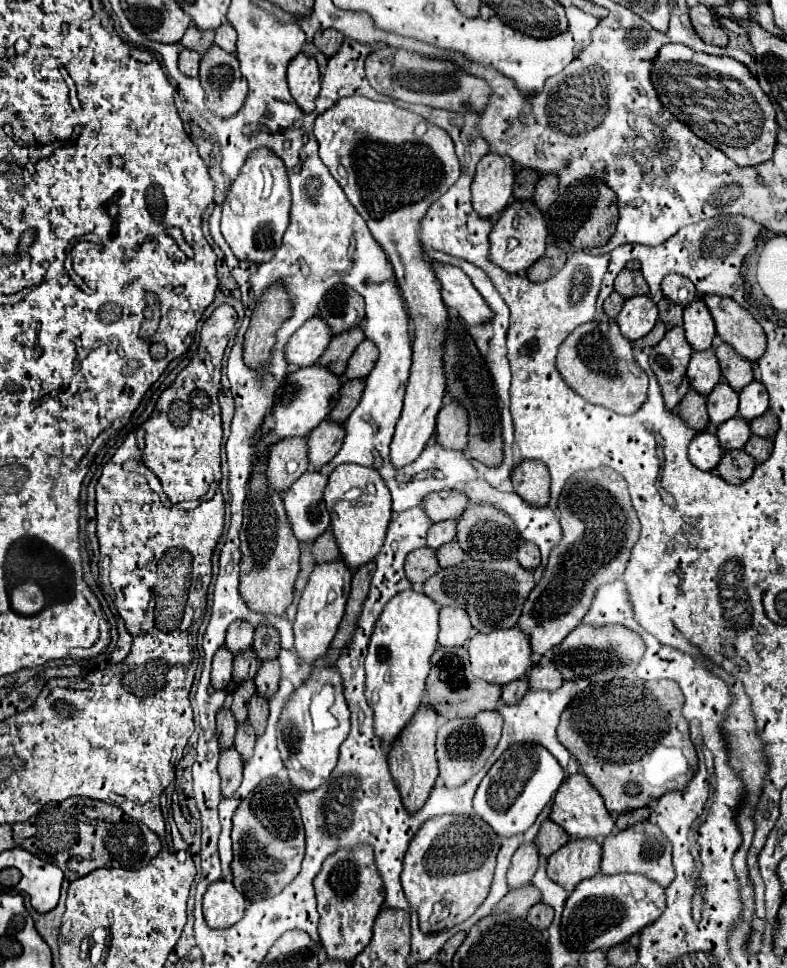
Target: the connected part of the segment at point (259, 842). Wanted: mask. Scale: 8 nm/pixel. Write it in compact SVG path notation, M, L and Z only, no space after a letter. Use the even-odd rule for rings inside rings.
M268 777L256 789L238 805L234 813L234 827L232 827L232 841L234 841L234 861L232 861L232 873L234 873L234 887L246 897L246 901L258 901L268 899L272 895L278 895L298 873L300 863L304 859L304 827L300 819L300 809L296 803L296 797L292 793L292 787L284 787L290 783L282 783L278 777Z

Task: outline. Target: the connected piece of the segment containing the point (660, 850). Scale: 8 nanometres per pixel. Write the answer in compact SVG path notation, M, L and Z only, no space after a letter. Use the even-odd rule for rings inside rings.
M650 821L636 823L628 829L612 833L602 843L604 855L602 855L602 873L604 875L616 875L616 873L640 873L654 881L658 881L662 887L668 887L672 879L676 877L672 867L672 845L664 837L658 825Z

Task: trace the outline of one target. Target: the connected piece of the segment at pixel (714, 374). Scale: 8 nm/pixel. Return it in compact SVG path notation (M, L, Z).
M714 349L696 351L692 355L688 365L688 379L690 385L704 397L714 389L714 385L720 381L720 363Z

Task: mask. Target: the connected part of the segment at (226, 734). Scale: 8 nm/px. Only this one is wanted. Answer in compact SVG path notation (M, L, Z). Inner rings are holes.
M220 709L220 713L216 715L216 727L218 727L218 739L220 739L220 745L224 747L232 747L234 743L234 731L236 731L236 719L232 717L232 711L230 709Z

